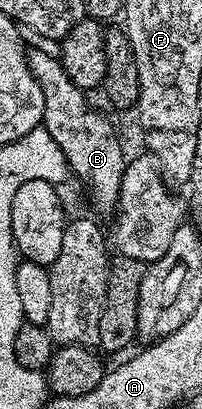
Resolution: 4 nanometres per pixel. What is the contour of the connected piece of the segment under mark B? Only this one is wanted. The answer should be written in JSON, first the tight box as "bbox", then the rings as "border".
{"bbox":[26,47,125,216],"border":[[[35,47],[26,52],[29,73],[41,85],[41,93],[45,97],[43,110],[43,126],[65,153],[65,161],[70,174],[75,175],[87,186],[87,195],[91,203],[101,214],[110,216],[119,200],[121,177],[125,166],[123,147],[111,128],[111,123],[99,111],[94,111],[87,104],[88,96],[73,81],[69,81],[69,73],[65,73],[62,63],[54,54]]]}

